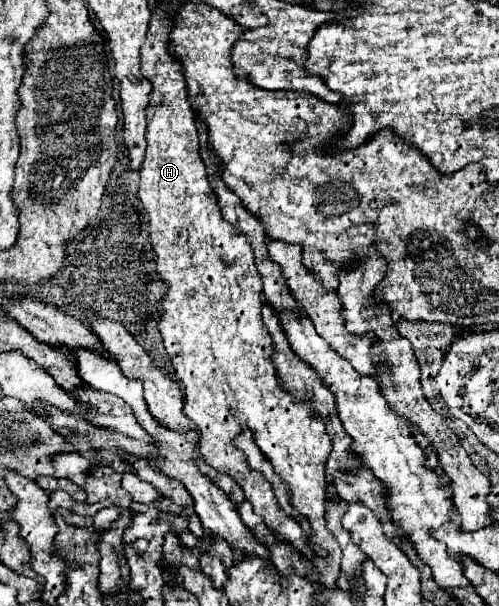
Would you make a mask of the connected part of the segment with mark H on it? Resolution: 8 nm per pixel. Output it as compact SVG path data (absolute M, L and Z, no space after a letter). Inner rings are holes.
M149 26L145 44L141 46L141 74L153 84L151 102L147 108L147 150L145 160L141 166L141 184L139 184L139 198L149 214L149 234L151 246L157 254L157 272L169 284L165 296L165 314L161 318L159 330L165 342L165 350L171 358L175 368L177 380L185 392L185 406L183 412L191 418L199 428L199 452L203 460L213 466L217 472L233 476L243 492L245 498L253 504L255 514L261 514L265 524L279 534L279 540L291 542L303 556L315 562L323 586L335 586L335 580L341 572L341 548L333 534L325 526L325 462L331 452L331 438L325 434L325 424L319 416L313 414L309 404L295 402L287 390L283 390L277 382L275 368L271 362L273 344L271 336L265 334L265 324L261 320L261 276L255 268L253 250L249 242L219 214L219 204L213 194L213 188L207 180L207 168L199 154L199 138L197 126L193 118L191 106L187 106L187 88L183 86L183 74L179 74L179 64L167 52L169 44L169 28ZM243 428L253 430L253 438L259 450L269 458L275 472L291 486L291 504L297 514L307 516L311 522L311 534L303 534L299 522L285 514L273 496L271 484L265 482L263 474L255 472L243 452L231 446L235 434ZM307 538L327 548L329 556L327 562L317 558L313 550L307 546Z

